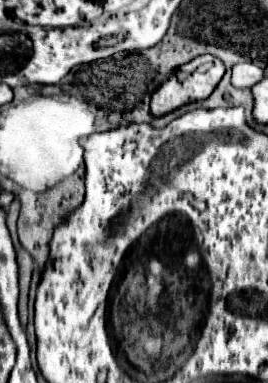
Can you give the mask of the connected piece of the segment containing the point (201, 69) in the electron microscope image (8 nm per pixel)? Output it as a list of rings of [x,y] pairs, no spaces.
[[[211,54],[197,56],[173,74],[153,92],[151,114],[163,116],[193,100],[207,98],[225,74],[225,64]]]

